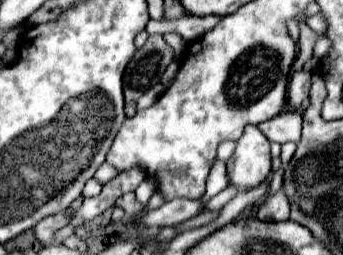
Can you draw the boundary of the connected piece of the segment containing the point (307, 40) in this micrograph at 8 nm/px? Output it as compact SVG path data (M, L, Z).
M299 23L299 29L301 29L301 39L299 39L301 51L299 51L299 57L297 57L295 63L293 63L293 71L301 71L301 67L305 65L305 61L311 59L313 45L315 45L315 41L319 39L319 35L313 33L305 23Z

